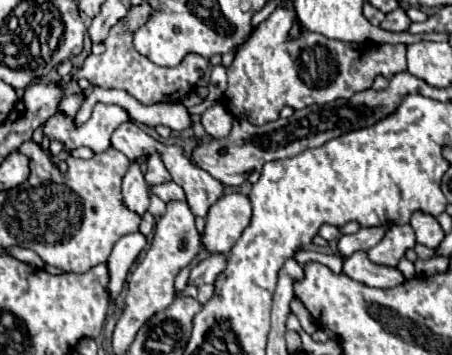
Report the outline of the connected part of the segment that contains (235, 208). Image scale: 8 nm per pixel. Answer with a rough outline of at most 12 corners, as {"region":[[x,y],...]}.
{"region":[[224,194],[206,216],[202,244],[230,252],[250,224],[246,194]]}

